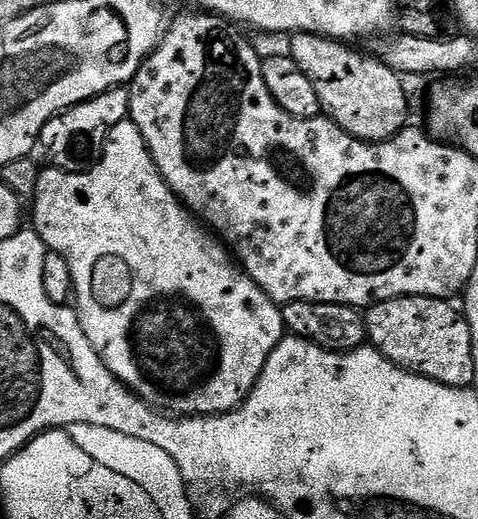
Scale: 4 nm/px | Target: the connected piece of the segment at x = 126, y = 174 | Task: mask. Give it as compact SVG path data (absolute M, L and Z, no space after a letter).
M131 122L115 126L103 145L97 163L88 170L63 172L59 168L46 167L37 178L37 187L32 192L31 202L33 202L32 231L39 234L48 251L58 252L67 262L67 266L71 266L75 311L80 319L83 334L87 334L87 342L91 342L91 346L97 351L107 370L120 384L125 385L134 396L139 397L150 408L172 414L177 418L219 416L240 409L241 403L252 397L253 387L257 385L257 379L271 350L275 350L275 346L279 346L279 342L287 335L281 317L281 308L274 304L273 299L244 270L238 267L234 257L227 251L226 245L212 231L202 227L193 213L169 189L169 184L161 177L161 172L155 166L153 155L149 152L143 134L139 134L139 126Z

